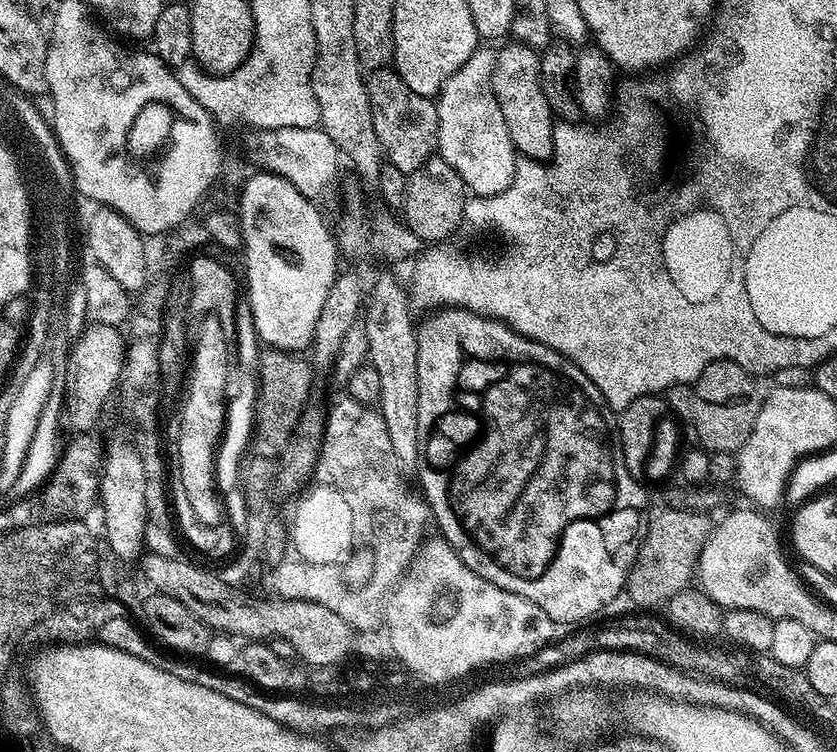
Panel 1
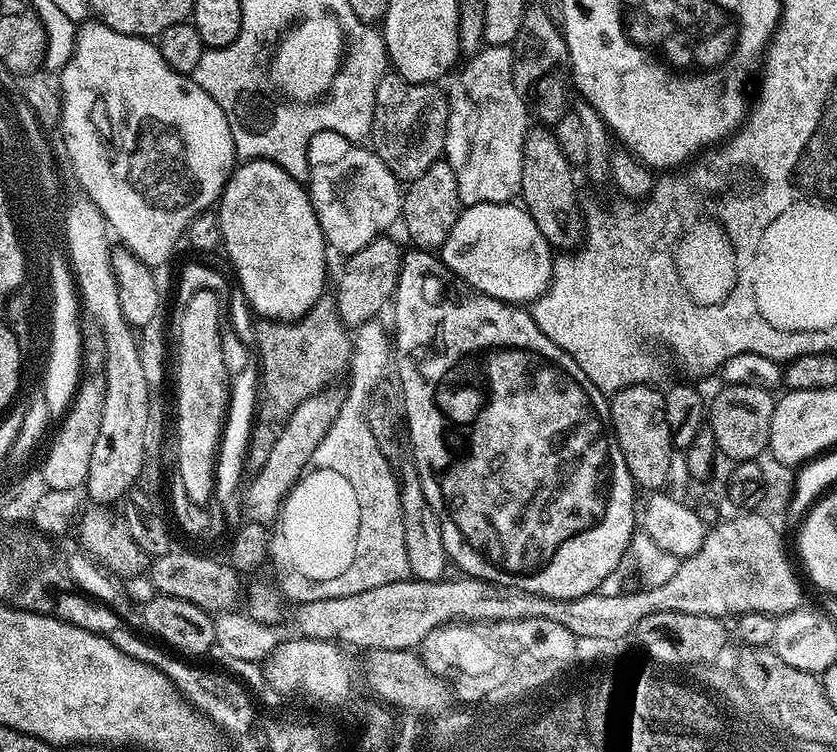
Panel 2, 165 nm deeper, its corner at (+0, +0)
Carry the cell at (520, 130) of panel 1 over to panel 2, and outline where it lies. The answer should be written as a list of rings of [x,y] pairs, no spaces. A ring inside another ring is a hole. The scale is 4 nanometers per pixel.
[[[548,126],[529,127],[524,139],[520,196],[538,230],[542,230],[548,243],[556,250],[575,249],[581,243],[586,227],[585,217],[582,212],[580,216],[580,208],[576,205],[576,184],[572,181],[572,172],[573,165],[569,164],[566,154],[562,154],[555,131]]]

